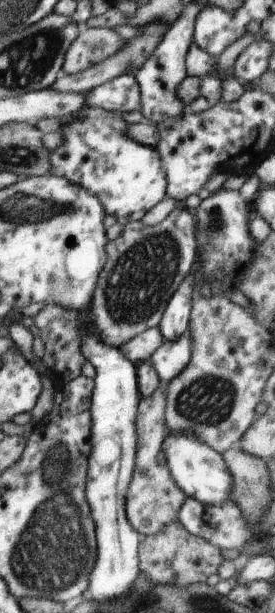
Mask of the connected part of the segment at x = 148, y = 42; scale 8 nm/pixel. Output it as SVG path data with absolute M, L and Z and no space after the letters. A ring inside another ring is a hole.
M148 23L148 25L144 25L144 27L140 27L142 29L142 33L140 35L136 35L134 39L126 40L126 46L122 47L118 53L114 53L112 57L106 57L106 59L102 59L102 62L96 63L92 65L92 67L81 71L77 74L68 75L68 73L64 73L64 70L60 70L58 74L58 79L54 82L50 89L54 89L54 91L70 91L70 93L85 93L98 87L99 85L104 85L104 83L108 83L108 81L112 81L112 79L116 79L116 77L120 77L121 75L133 75L146 63L146 59L154 53L154 49L162 43L162 39L164 39L164 33L169 28L166 23Z

